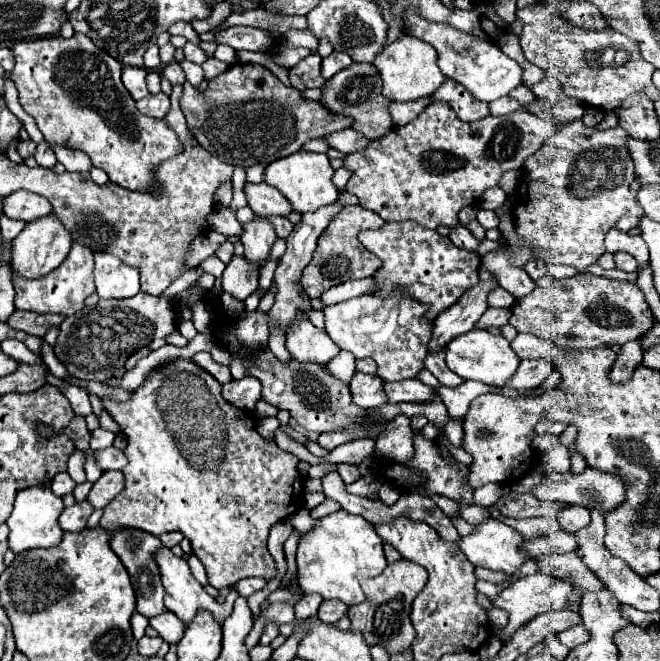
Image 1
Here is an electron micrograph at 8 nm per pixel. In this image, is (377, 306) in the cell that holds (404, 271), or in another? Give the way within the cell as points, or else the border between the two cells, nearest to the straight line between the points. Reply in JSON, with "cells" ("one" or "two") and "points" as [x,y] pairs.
{"cells":"two","points":[[373,293],[385,297],[385,295],[392,294],[397,287],[401,288],[405,295],[429,306],[425,317],[431,320]]}

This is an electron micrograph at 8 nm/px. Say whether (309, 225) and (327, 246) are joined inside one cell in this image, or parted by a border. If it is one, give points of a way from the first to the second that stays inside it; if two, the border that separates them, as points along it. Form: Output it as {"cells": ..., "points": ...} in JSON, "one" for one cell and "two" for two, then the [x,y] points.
{"cells":"two","points":[[305,296],[302,292],[300,276],[303,274],[304,268],[312,260],[322,232],[328,228],[334,216],[341,212],[343,207]]}

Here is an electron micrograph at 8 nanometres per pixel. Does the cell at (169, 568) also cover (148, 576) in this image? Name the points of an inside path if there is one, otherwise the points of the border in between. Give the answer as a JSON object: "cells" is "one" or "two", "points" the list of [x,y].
{"cells":"two","points":[[163,547],[154,554],[154,558],[159,566],[162,586],[164,586],[165,590],[164,604],[169,611]]}

